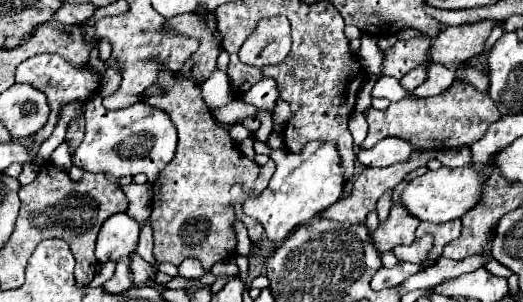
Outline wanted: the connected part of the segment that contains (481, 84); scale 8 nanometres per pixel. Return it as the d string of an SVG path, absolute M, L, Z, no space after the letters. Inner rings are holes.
M461 64L461 66L457 68L455 76L457 76L457 78L465 78L465 80L467 80L469 84L473 84L479 92L487 92L487 88L489 88L489 76L487 76L487 74L481 74L481 72L473 70L473 68L465 68L465 64Z

